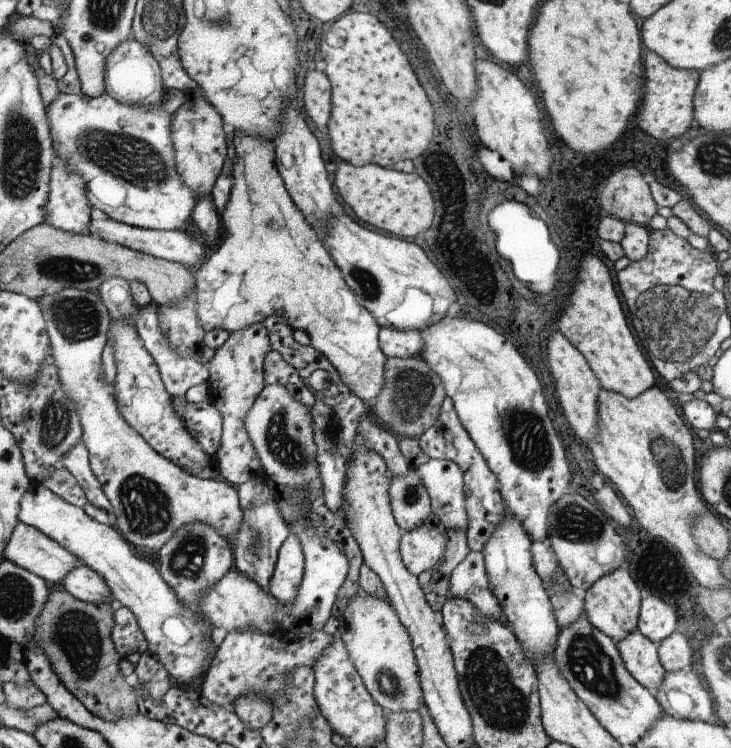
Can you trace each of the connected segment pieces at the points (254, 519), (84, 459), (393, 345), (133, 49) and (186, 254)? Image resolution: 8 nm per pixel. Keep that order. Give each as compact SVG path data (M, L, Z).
M274 496L268 504L256 506L252 510L245 510L241 531L231 544L235 556L235 568L247 577L254 579L267 593L270 579L272 579L277 559L280 557L281 547L289 538L290 526L282 518L281 511L275 503Z
M82 442L68 452L61 462L62 466L74 475L82 490L87 494L87 500L90 501L90 504L94 504L94 506L102 508L110 514L115 514L112 503L108 500L100 482L92 472L89 463L89 452Z
M382 327L381 349L387 357L410 358L419 356L423 338L417 330L400 330L392 327Z
M134 38L123 43L110 56L106 64L106 94L121 102L132 102L132 106L143 106L144 109L152 109L160 102L162 94L161 65L150 52L147 45L143 45Z
M110 217L101 220L90 220L89 232L92 235L97 236L105 241L111 243L118 243L122 246L134 249L136 252L141 252L147 255L160 257L169 261L176 261L185 265L187 268L195 271L198 269L198 265L202 264L202 260L206 258L208 244L206 242L200 242L192 236L188 236L185 231L160 230L160 229L147 229L144 227L135 227Z

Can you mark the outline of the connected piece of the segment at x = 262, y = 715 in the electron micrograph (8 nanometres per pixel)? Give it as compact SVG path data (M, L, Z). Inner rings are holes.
M259 695L239 697L235 701L233 710L243 723L254 731L261 732L262 728L271 721L272 704Z

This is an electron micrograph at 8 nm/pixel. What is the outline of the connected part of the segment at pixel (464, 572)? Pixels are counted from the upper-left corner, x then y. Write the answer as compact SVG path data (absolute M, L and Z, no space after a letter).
M470 551L470 554L451 572L449 594L472 601L477 606L479 614L506 624L507 620L498 599L489 587L484 557L480 551Z

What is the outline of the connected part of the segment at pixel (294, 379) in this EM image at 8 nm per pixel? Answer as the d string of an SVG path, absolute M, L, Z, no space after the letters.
M271 350L265 359L265 384L278 383L292 392L292 396L312 408L315 403L314 393L300 378L298 371L282 358L278 351Z

